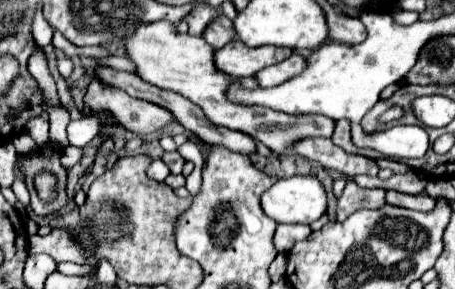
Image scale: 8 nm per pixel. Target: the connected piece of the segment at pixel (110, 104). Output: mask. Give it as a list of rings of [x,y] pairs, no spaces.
[[[97,74],[93,76],[91,84],[87,86],[87,94],[83,100],[95,112],[109,110],[123,128],[131,130],[139,138],[159,132],[175,120],[175,118],[171,118],[171,112],[155,106],[153,102],[143,102],[139,98],[131,98],[125,90],[107,86],[103,80],[99,80]]]

